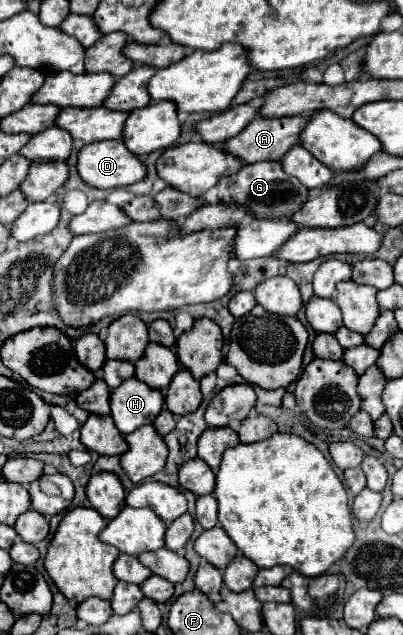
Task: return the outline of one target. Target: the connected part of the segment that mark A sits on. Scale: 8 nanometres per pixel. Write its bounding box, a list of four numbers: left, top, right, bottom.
[222,115,306,165]

